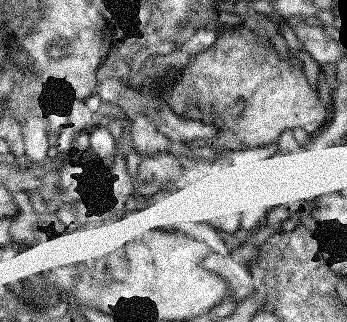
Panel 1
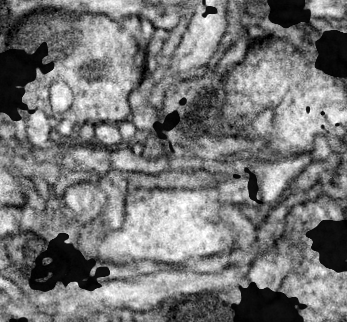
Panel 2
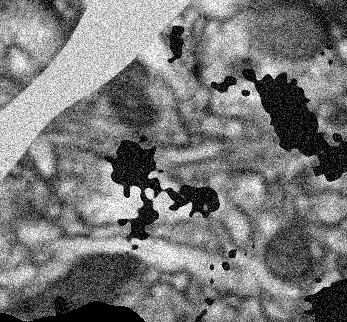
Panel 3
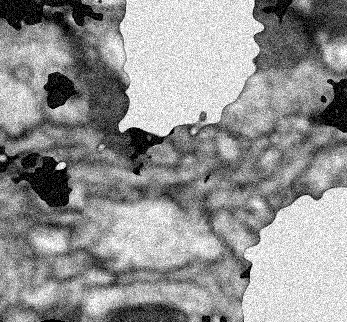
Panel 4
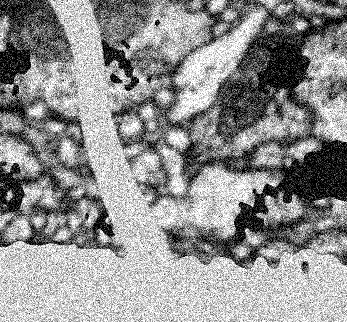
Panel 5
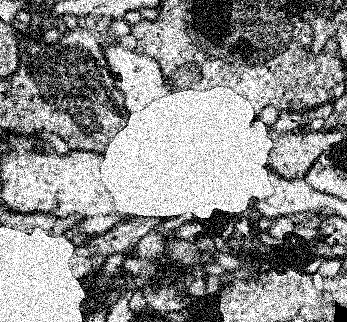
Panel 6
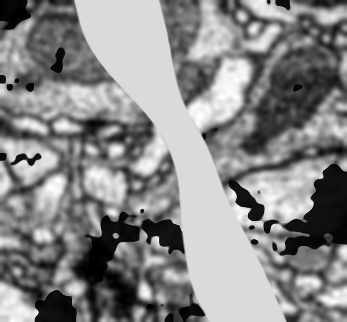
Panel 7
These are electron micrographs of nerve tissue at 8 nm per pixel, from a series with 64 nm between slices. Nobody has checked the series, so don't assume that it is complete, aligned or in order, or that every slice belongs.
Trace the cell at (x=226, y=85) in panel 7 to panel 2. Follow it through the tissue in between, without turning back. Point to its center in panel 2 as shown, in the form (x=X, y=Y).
(x=204, y=33)

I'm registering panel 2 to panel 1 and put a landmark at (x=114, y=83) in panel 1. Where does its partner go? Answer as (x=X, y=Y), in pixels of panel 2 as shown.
(x=149, y=113)

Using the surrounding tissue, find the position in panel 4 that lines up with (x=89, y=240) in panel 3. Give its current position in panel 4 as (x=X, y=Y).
(x=116, y=289)

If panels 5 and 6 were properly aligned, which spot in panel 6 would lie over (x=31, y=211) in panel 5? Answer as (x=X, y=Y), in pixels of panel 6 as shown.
(x=277, y=211)

